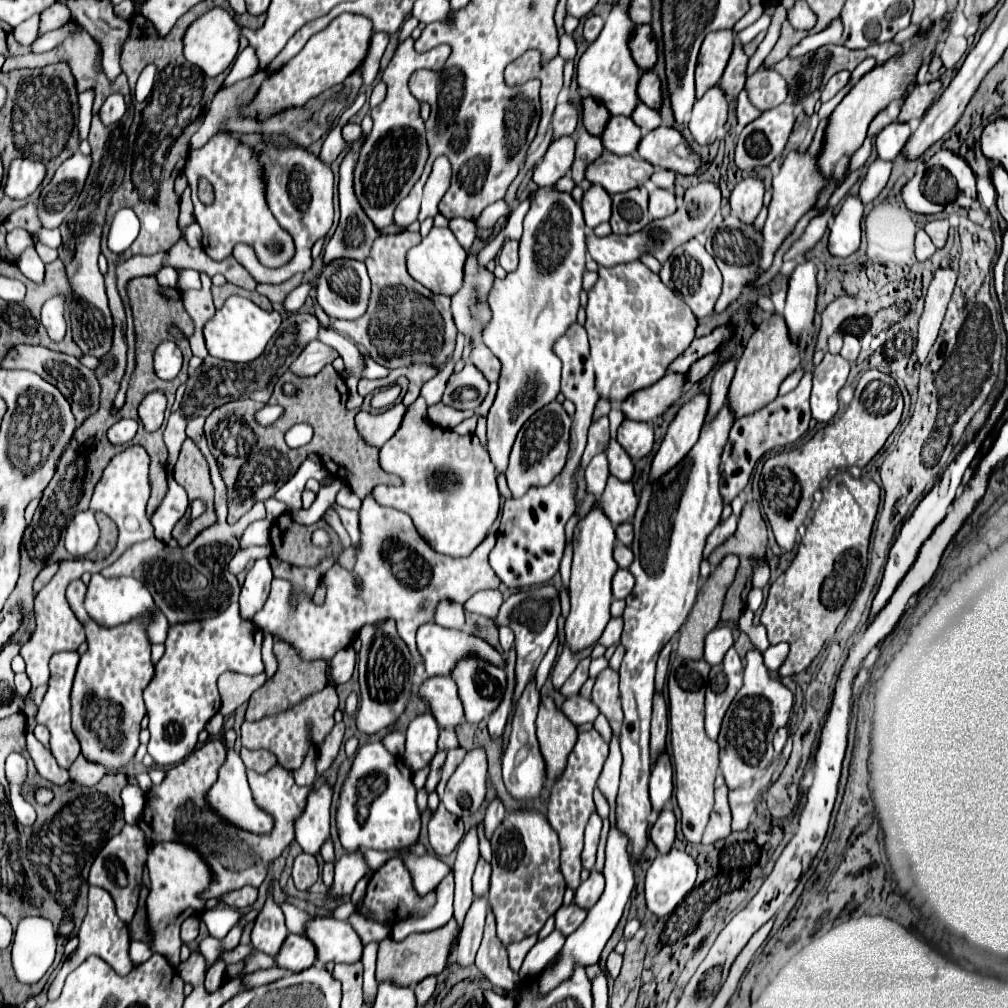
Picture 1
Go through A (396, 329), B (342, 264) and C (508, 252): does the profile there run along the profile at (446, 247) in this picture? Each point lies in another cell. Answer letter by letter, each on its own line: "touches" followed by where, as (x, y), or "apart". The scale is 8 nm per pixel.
A: touches (416, 280)
B: apart
C: apart

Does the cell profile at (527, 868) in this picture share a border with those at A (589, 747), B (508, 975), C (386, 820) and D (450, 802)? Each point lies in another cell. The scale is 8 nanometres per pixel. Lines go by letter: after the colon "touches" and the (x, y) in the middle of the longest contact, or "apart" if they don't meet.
A: touches (559, 849)
B: touches (495, 928)
C: apart
D: apart

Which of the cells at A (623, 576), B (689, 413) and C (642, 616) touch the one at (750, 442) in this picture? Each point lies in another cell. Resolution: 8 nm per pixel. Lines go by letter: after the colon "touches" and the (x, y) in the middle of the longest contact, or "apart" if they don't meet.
A: apart
B: apart
C: touches (720, 463)

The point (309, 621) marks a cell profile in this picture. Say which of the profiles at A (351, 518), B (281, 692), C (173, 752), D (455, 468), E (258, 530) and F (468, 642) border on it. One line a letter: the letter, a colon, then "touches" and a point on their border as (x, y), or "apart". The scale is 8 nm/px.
A: touches (359, 528)
B: touches (297, 651)
C: touches (257, 626)
D: touches (420, 534)
E: apart
F: touches (415, 639)

